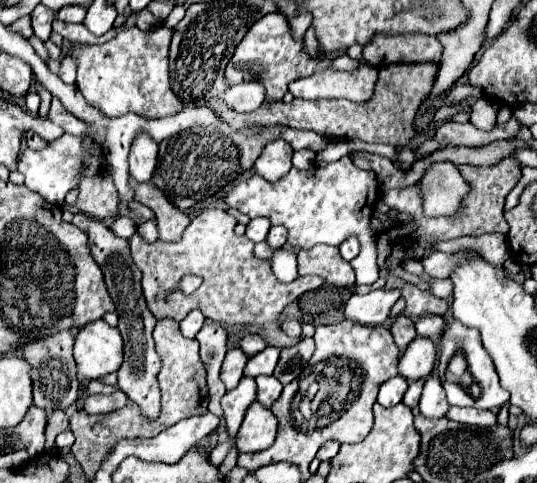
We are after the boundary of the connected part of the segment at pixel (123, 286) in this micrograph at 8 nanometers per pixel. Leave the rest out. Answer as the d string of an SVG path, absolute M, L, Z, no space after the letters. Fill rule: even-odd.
M62 210L62 216L66 222L78 226L88 234L90 244L96 248L94 260L104 272L108 294L116 304L118 312L118 330L124 338L124 362L118 370L118 388L126 392L126 396L136 402L142 410L142 416L154 420L160 414L160 389L158 384L158 373L161 368L161 359L156 352L154 340L152 340L152 330L156 324L156 318L150 314L146 308L142 288L140 288L140 270L134 266L130 258L130 248L124 238L114 236L100 220L92 220L86 214L72 214L70 210Z

